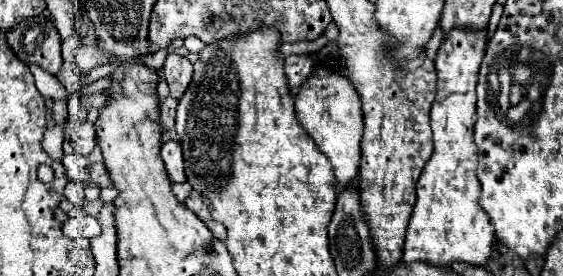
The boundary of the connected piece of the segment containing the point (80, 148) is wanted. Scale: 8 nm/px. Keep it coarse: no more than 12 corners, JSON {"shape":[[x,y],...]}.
{"shape":[[81,120],[71,128],[75,150],[89,156],[95,146],[95,124]]}

